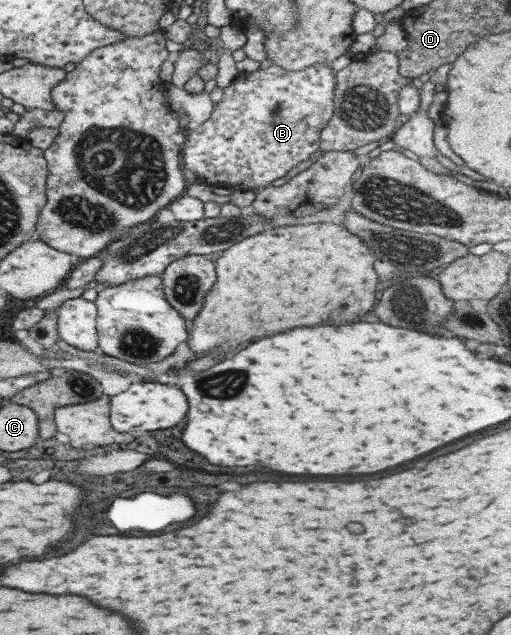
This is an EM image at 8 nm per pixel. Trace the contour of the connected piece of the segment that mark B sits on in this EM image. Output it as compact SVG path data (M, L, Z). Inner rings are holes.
M315 63L304 70L295 72L285 71L279 66L271 65L263 70L255 70L251 73L241 73L233 80L225 89L223 89L222 98L217 105L212 107L212 112L207 121L201 125L190 126L190 131L185 136L184 143L180 147L180 162L183 171L186 175L196 177L201 183L209 186L224 186L224 191L232 190L259 190L275 181L277 178L284 176L284 174L293 168L298 162L307 159L309 154L313 154L318 150L319 133L322 126L325 126L329 118L333 116L333 90L335 90L335 71L331 70L330 64Z

